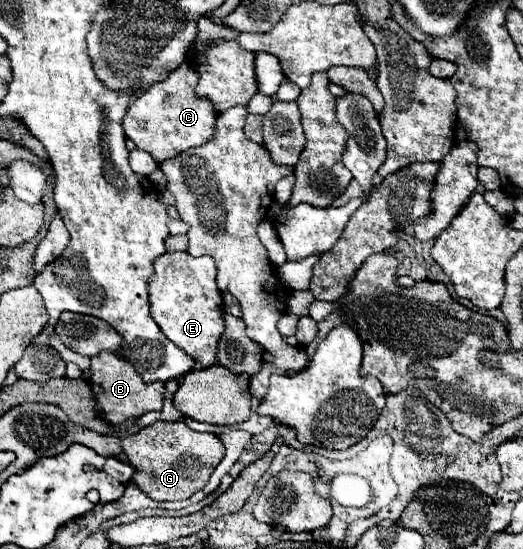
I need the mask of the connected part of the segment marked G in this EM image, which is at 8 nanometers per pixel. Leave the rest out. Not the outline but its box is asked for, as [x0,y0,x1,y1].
[122,421,224,501]

